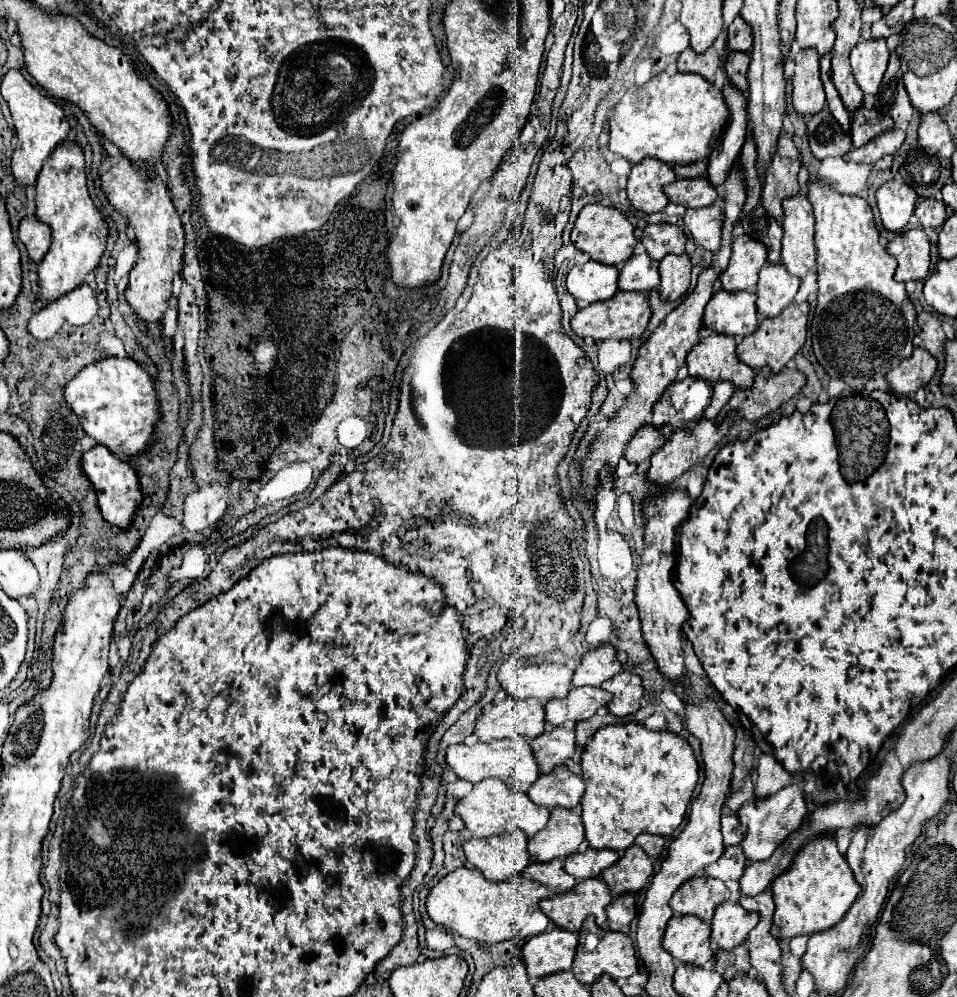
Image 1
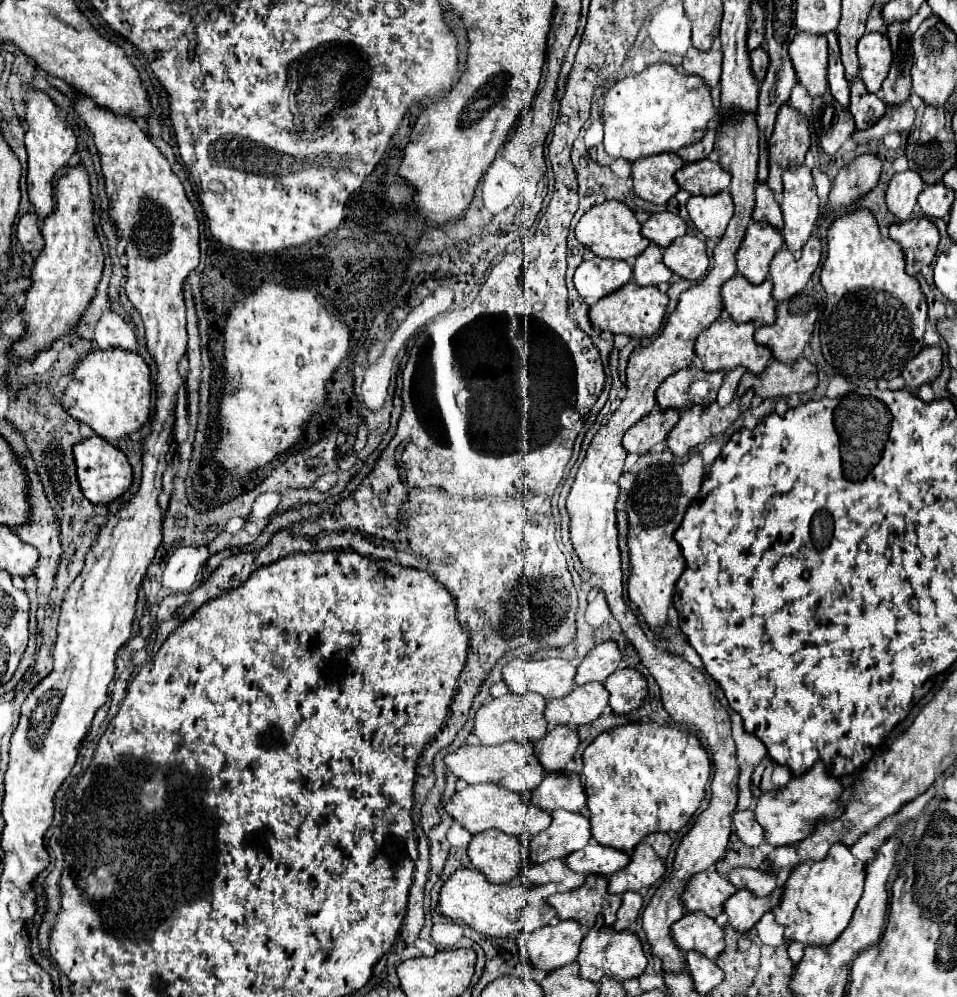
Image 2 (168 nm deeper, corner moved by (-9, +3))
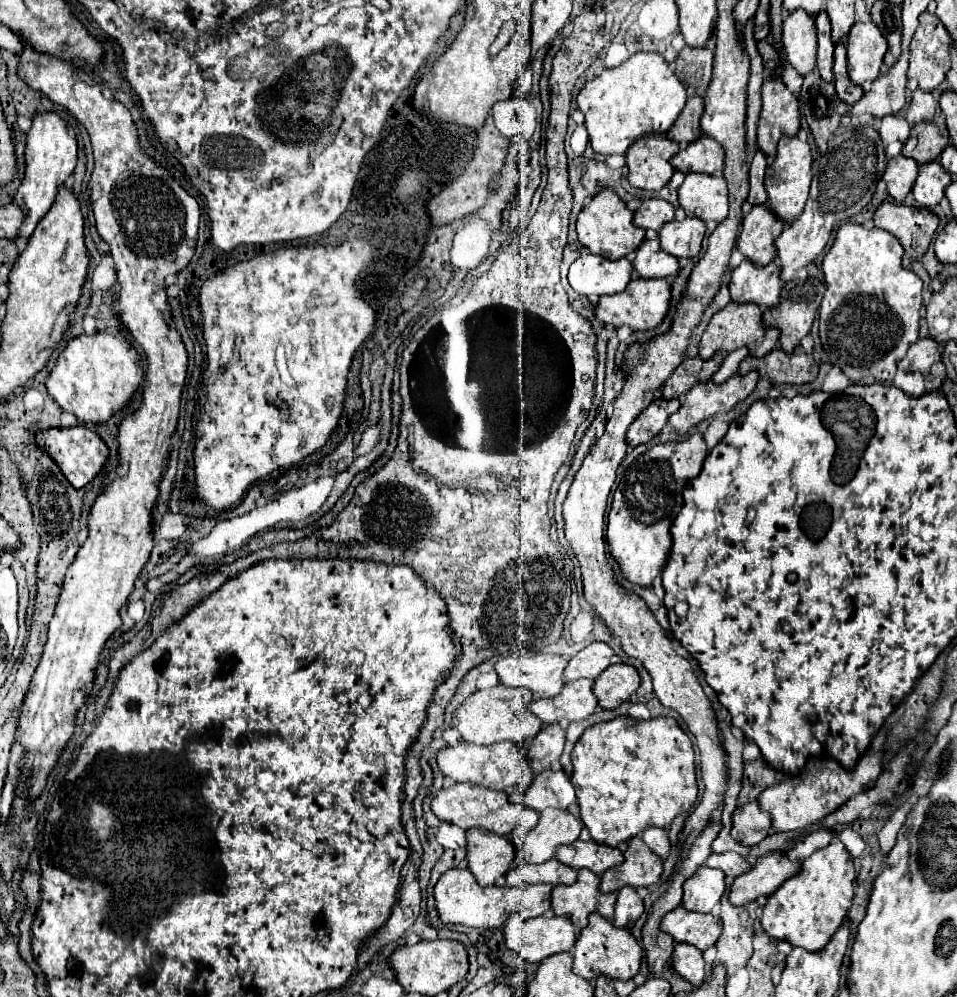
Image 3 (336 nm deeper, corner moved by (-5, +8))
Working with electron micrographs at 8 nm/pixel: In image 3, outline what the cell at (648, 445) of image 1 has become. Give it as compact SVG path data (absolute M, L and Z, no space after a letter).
M654 399L630 425L626 433L628 445L636 447L642 443L648 443L652 437L656 437L662 427L666 425L668 417L678 411L680 401L678 399Z

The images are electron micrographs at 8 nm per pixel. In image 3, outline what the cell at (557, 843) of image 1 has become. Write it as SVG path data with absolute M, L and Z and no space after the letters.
M544 809L538 825L522 839L518 849L520 863L544 863L552 859L558 845L568 845L578 839L582 821L564 809Z

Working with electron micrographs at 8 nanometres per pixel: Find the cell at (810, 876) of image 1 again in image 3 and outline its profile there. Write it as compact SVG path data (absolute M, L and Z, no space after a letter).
M834 835L828 847L818 849L808 859L804 859L802 871L784 881L776 889L776 893L768 897L768 903L764 905L760 917L762 929L774 939L788 941L790 945L802 947L806 951L824 949L824 945L848 915L854 897L854 879L854 861L842 841Z

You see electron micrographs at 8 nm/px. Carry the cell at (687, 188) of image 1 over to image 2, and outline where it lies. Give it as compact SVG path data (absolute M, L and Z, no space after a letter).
M708 158L702 162L686 164L682 170L674 174L678 186L686 190L690 196L704 194L712 196L730 186L730 174L720 168L720 164L710 162Z

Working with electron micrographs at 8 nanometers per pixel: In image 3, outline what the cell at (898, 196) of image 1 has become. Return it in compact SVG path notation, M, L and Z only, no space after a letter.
M898 155L888 159L884 181L888 183L888 193L896 203L902 203L902 199L910 193L916 177L918 177L918 165L910 157Z

